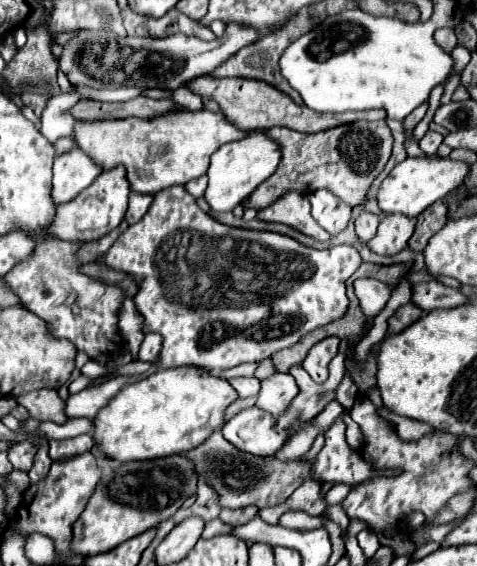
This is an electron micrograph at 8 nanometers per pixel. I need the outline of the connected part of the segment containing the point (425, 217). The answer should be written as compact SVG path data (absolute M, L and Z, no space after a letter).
M439 200L433 206L429 206L423 214L419 214L415 234L409 240L409 248L413 252L421 252L427 246L427 240L435 232L439 232L445 222L447 222L447 204L445 200Z

